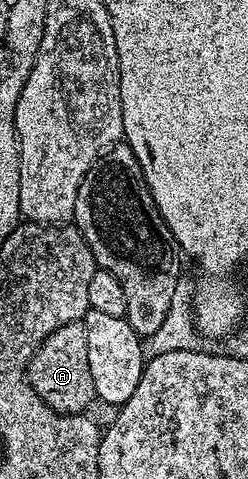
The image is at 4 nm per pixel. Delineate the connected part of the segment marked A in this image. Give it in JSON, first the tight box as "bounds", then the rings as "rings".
{"bounds":[29,320,97,413],"rings":[[[80,320],[67,322],[67,326],[59,326],[49,337],[37,347],[37,353],[31,358],[29,385],[56,412],[84,413],[89,403],[97,400],[95,382],[91,382],[91,366],[87,363],[87,330]]]}

